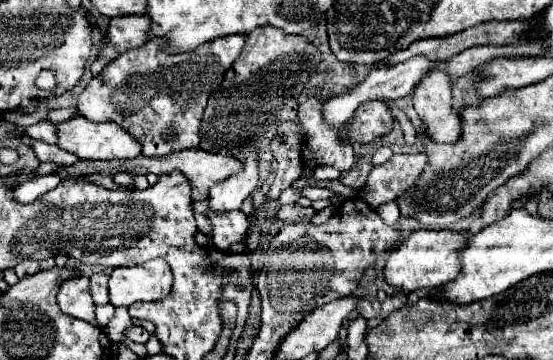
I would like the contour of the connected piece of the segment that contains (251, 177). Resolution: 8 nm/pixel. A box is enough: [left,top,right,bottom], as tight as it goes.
[208,147,258,211]

